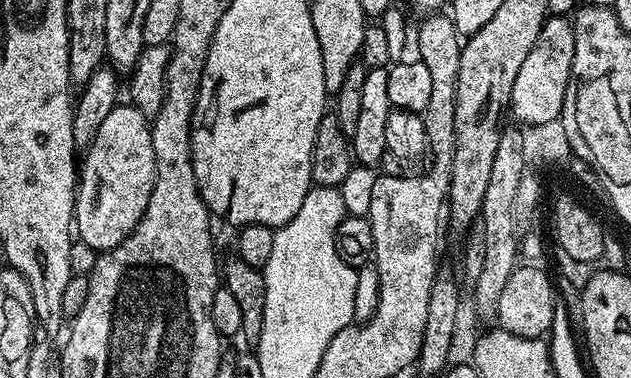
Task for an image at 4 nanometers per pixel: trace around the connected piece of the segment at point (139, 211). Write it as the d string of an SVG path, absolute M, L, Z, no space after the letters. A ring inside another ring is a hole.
M117 104L106 116L102 128L94 136L92 145L87 147L85 156L78 166L78 185L76 187L76 213L74 230L79 241L85 242L97 252L113 250L142 220L146 212L146 204L150 204L150 192L154 188L156 161L154 160L154 144L149 119L145 118L138 108L131 104Z

